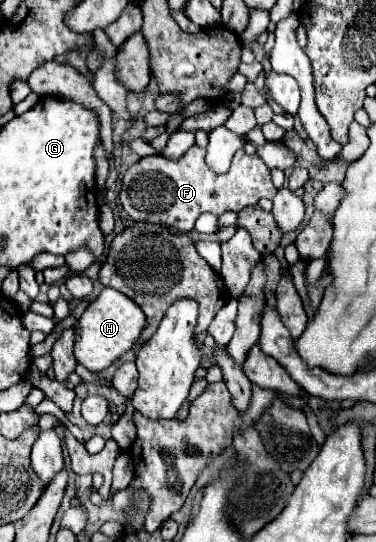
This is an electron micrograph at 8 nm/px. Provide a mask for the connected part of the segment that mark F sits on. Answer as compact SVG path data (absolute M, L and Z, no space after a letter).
M192 146L182 160L166 160L162 156L146 156L134 162L120 188L120 204L126 214L136 222L164 224L178 232L190 232L200 214L224 214L228 210L240 212L246 206L258 204L260 198L274 198L278 188L272 184L270 168L258 154L238 150L232 168L226 174L214 174L204 162L204 148Z

